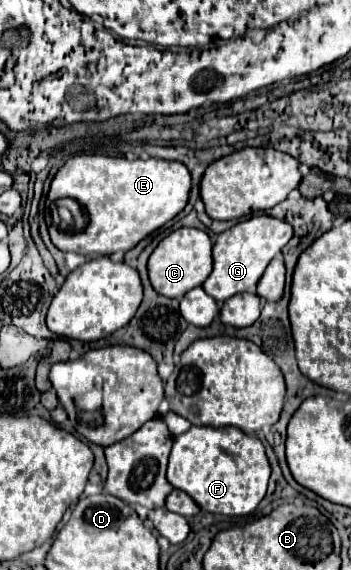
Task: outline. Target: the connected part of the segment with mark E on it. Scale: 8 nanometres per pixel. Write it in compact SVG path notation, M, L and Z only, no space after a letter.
M79 154L54 176L46 198L50 238L62 252L128 252L148 234L180 214L190 198L190 170L176 160L126 160L105 154Z

